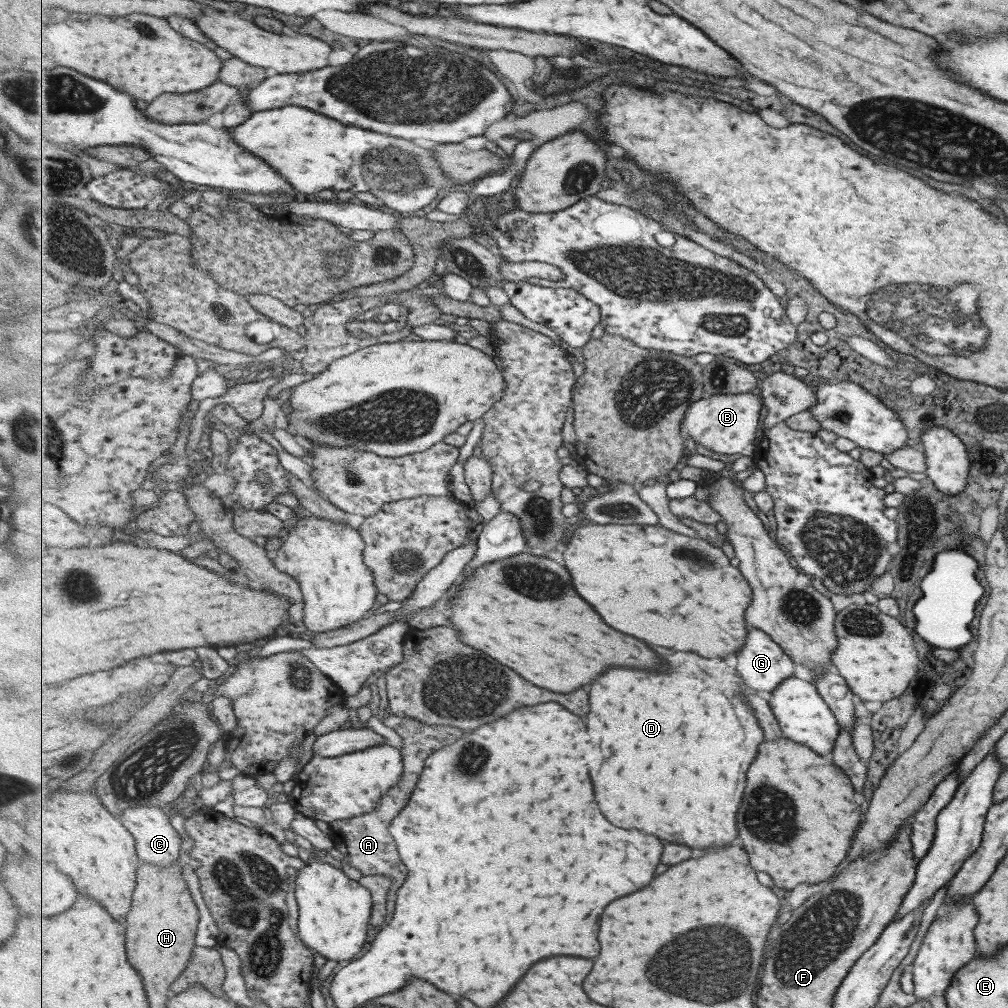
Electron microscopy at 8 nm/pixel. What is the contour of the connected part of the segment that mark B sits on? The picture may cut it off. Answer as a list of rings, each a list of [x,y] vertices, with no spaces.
[[[753,392],[743,394],[731,394],[722,396],[705,396],[699,400],[691,409],[686,413],[683,420],[680,432],[683,436],[692,439],[694,443],[697,442],[699,446],[704,446],[707,450],[723,455],[741,454],[745,457],[753,458],[757,446],[755,442],[755,434],[759,430],[759,420],[761,420],[761,410],[764,408],[764,402],[761,402],[759,396],[755,396]]]

